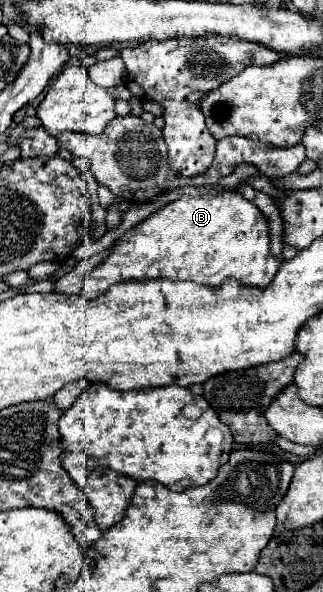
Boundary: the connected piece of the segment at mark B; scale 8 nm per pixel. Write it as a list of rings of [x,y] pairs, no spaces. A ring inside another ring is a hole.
[[[223,193],[217,197],[189,197],[183,195],[179,201],[165,205],[163,209],[149,215],[145,221],[129,229],[109,251],[109,255],[93,271],[85,275],[81,297],[99,297],[107,287],[125,281],[143,279],[171,279],[171,281],[195,281],[207,287],[219,287],[225,279],[233,277],[241,285],[265,289],[275,277],[281,261],[269,251],[269,225],[255,203],[247,201],[241,193]]]

